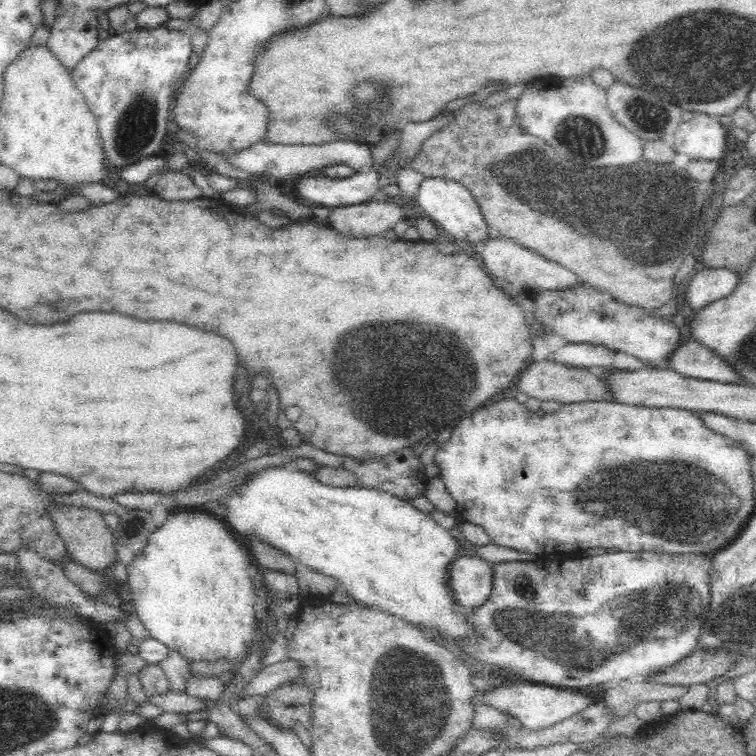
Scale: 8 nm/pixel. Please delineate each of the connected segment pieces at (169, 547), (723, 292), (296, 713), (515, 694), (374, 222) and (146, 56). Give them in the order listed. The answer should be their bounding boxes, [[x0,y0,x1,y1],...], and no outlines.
[[127,508,256,660],[686,267,742,311],[264,683,309,728],[476,680,594,732],[324,199,402,239],[72,26,190,168]]

